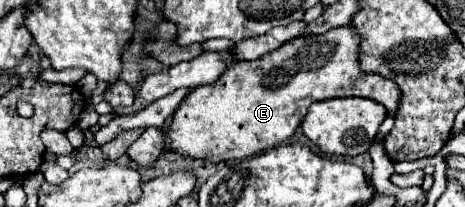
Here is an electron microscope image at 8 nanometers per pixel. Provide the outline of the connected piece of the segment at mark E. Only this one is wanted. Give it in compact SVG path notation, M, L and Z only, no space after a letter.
M351 26L289 40L253 62L233 62L217 82L193 88L171 116L167 128L147 128L129 146L127 154L141 166L153 164L163 150L213 164L249 158L285 144L303 122L309 104L337 96L365 96L383 104L389 116L397 112L401 96L393 82L377 74L361 74L357 66L357 34L353 34Z

